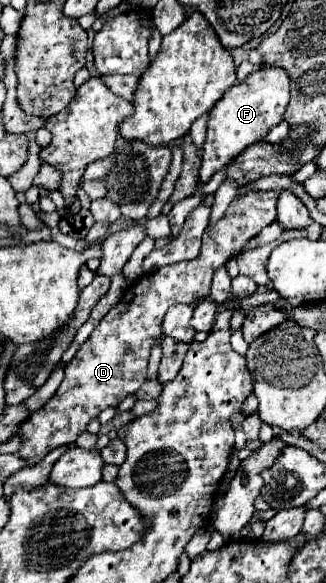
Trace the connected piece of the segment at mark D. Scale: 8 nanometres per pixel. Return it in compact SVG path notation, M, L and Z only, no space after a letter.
M249 191L243 197L237 197L227 207L225 215L205 229L201 255L197 259L161 267L133 283L131 293L123 293L121 301L101 319L91 337L65 367L65 379L53 399L19 427L17 435L23 439L23 445L17 455L29 467L37 465L49 451L75 443L77 437L87 429L89 421L95 419L103 409L117 407L127 395L133 395L147 381L149 353L153 343L163 337L161 321L167 309L175 303L195 303L197 295L205 295L209 291L213 273L223 267L229 257L249 239L259 235L263 227L271 225L275 215L275 191Z

